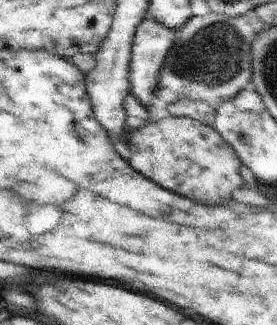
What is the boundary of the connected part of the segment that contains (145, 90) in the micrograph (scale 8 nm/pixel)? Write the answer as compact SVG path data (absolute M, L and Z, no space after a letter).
M146 16L137 26L130 57L130 95L134 96L144 108L150 108L156 100L154 92L158 88L158 78L160 78L160 68L164 64L168 50L174 46L176 31L160 22L156 22L154 18Z

